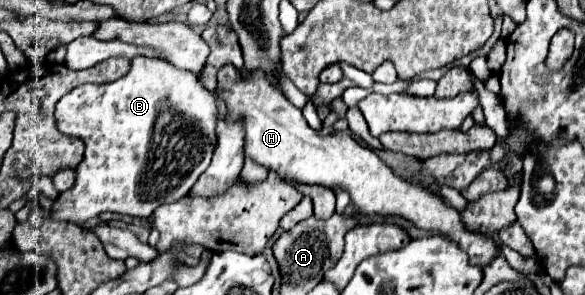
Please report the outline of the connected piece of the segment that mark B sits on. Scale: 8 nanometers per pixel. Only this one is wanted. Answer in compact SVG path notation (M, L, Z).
M138 56L132 60L130 72L110 84L82 84L70 94L62 96L56 104L56 126L64 134L74 134L84 140L86 152L84 160L76 170L76 184L72 190L62 192L54 202L50 218L60 222L76 222L98 216L102 212L118 212L136 218L148 218L158 206L172 204L184 198L196 178L210 166L212 152L216 146L216 104L214 94L204 88L204 84L188 74L188 70L178 70L166 60L152 60Z

